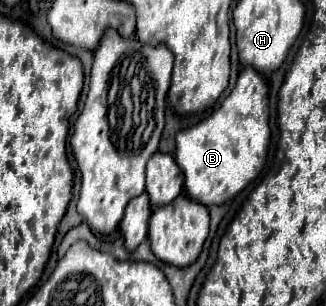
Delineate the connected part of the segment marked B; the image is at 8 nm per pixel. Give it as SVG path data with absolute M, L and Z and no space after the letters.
M244 68L234 90L224 98L220 108L192 128L178 132L174 158L184 172L184 190L188 198L204 204L224 204L246 188L262 170L270 142L268 126L268 86L264 78Z

